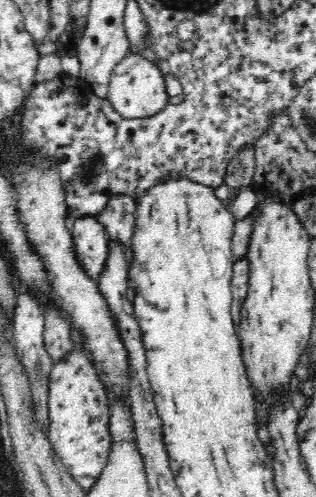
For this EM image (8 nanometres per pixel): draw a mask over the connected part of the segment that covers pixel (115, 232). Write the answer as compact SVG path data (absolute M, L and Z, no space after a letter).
M126 193L110 195L110 200L97 217L108 232L109 240L129 246L136 221L136 199Z

